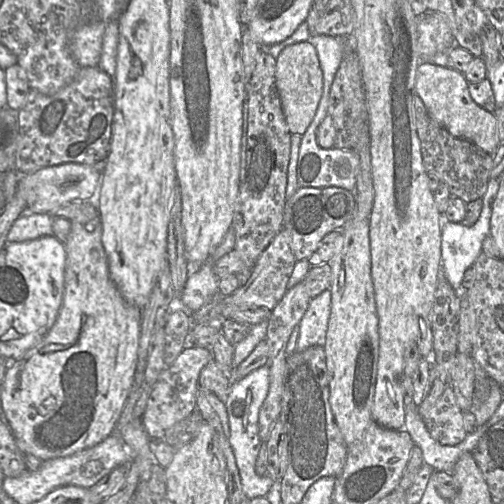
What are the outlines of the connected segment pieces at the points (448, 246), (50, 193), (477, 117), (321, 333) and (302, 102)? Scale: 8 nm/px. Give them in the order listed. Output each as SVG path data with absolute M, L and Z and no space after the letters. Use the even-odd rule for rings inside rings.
M491 178L488 181L487 189L482 197L482 210L477 221L467 226L464 223L443 221L441 231L441 267L444 278L455 290L463 290L461 282L465 271L476 261L482 253L483 240L490 235L490 219L492 206L499 189L499 179Z
M64 163L45 167L32 173L20 174L17 190L25 199L28 212L49 213L65 204L91 199L95 191L100 190L101 179L102 172L94 165Z
M421 61L417 68L415 90L432 119L450 134L471 141L489 154L495 153L500 144L496 117L494 112L485 110L472 100L463 73L450 66Z
M326 289L312 298L299 322L299 339L296 351L301 352L312 346L324 346L331 313L331 291Z
M310 41L286 46L276 58L276 88L291 134L303 135L312 122L323 91L323 73L315 46Z

